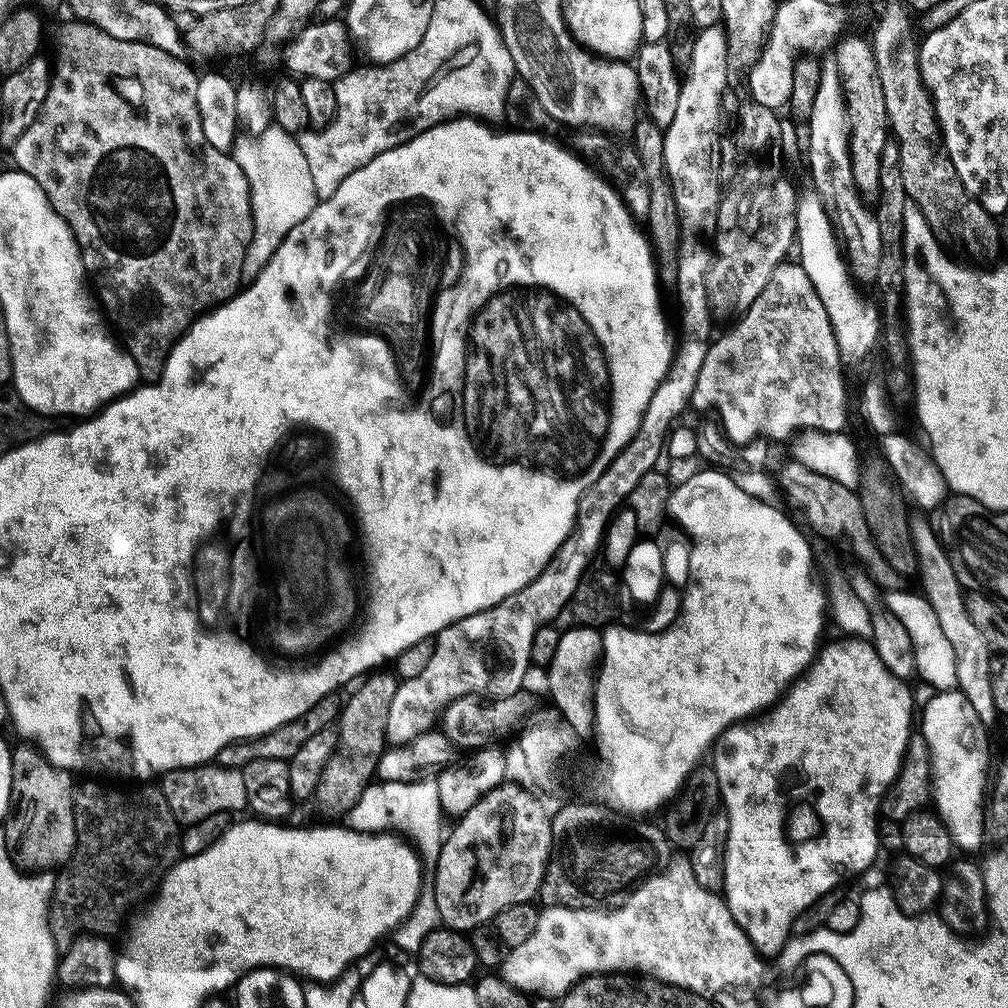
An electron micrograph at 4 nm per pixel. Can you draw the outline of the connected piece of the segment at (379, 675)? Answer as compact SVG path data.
M376 670L365 675L351 689L353 692L348 700L346 696L343 701L340 718L335 725L336 749L334 754L330 754L326 768L318 778L314 797L314 804L326 815L347 817L354 802L358 802L369 784L373 783L380 767L380 757L386 751L386 714L390 714L390 706L394 703L394 694L398 694L399 685L395 671Z

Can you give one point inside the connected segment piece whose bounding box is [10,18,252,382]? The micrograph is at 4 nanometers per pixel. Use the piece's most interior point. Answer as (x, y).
(163, 221)

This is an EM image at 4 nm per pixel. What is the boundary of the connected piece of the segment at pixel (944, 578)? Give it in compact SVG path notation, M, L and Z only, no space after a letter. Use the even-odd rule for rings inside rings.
M913 515L909 519L908 526L913 548L916 551L916 566L921 584L919 587L922 589L924 597L930 602L930 606L934 606L934 614L938 614L938 622L941 623L946 638L954 646L956 665L958 666L956 683L959 691L963 692L977 710L991 709L990 666L992 665L992 656L988 643L984 641L982 634L978 634L978 626L974 626L974 622L970 622L970 614L966 610L966 602L964 601L965 589L962 587L962 581L957 576L954 566L942 546L940 534L936 531L933 521L924 517L927 515L918 515L922 516Z

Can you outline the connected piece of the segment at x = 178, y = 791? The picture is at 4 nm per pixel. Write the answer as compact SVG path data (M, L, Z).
M219 762L198 764L194 768L179 768L173 772L165 772L159 777L158 787L166 798L166 806L170 806L174 818L184 826L202 822L202 818L210 818L210 814L223 812L239 814L240 811L248 808L243 771L238 768L225 768Z

